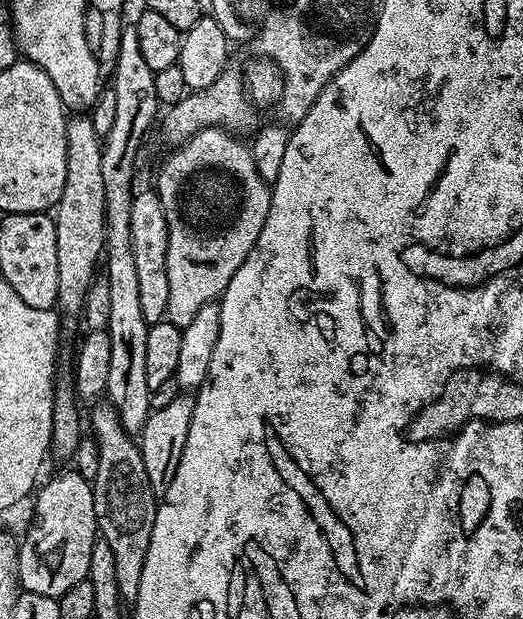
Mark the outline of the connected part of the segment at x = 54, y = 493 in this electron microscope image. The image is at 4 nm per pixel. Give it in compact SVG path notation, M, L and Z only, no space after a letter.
M75 468L67 469L35 491L36 519L20 542L21 587L57 600L66 588L88 576L90 552L98 541L92 483Z

